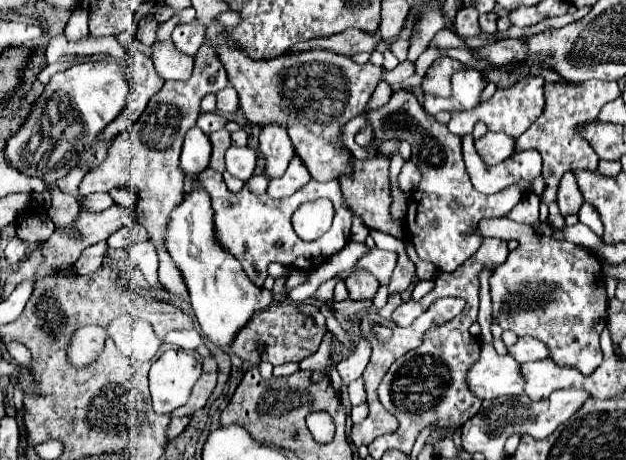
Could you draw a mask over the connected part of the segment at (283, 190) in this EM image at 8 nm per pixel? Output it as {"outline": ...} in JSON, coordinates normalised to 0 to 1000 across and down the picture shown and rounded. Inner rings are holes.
{"outline":[[[471,339],[471,343],[465,348],[458,374],[455,374],[449,387],[430,396],[427,422],[430,422],[433,430],[442,430],[442,435],[462,430],[462,426],[468,426],[474,413],[481,413],[481,404],[487,404],[494,391],[497,391],[497,383],[494,383],[490,365],[487,365],[484,352]]]}

